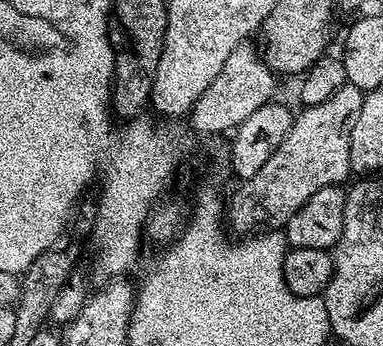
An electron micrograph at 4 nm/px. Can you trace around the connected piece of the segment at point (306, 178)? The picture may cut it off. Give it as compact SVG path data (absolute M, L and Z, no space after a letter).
M347 83L340 87L324 103L307 105L294 118L284 143L268 155L268 163L256 171L256 175L245 178L242 185L230 197L230 205L225 206L224 221L238 235L250 235L255 231L278 231L324 187L341 186L346 176L351 176L350 144L352 127L360 107L364 107L366 93L355 85Z

